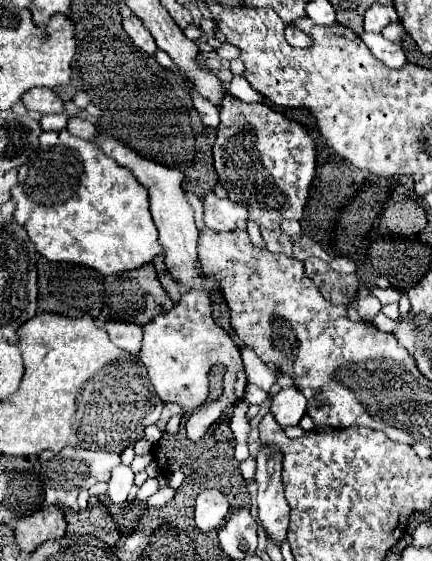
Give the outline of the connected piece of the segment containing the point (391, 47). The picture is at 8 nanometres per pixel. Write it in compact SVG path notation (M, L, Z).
M364 32L362 36L362 42L370 48L370 52L380 60L384 62L388 68L392 70L400 70L404 64L406 64L406 56L402 52L402 48L394 42L388 42L382 38L382 34L374 34L374 32Z

